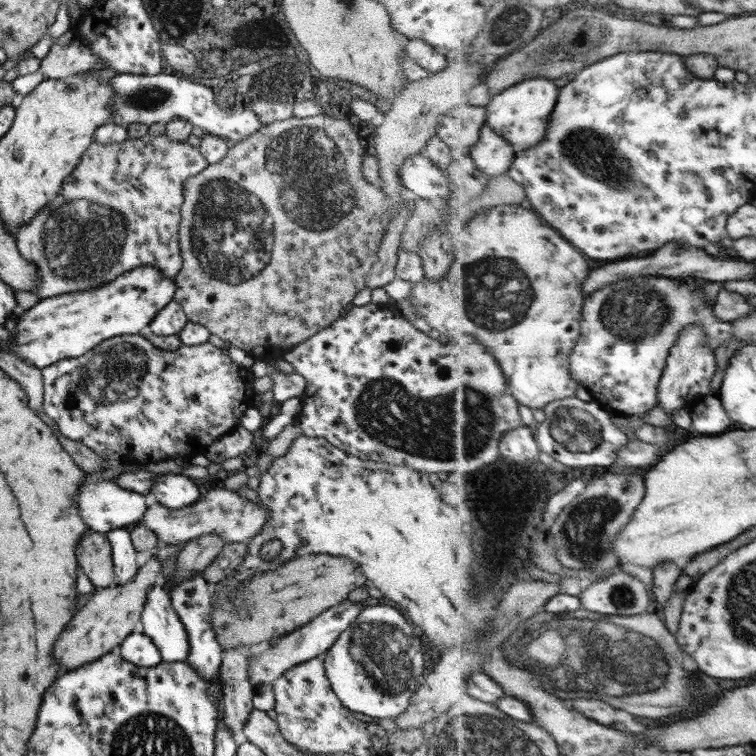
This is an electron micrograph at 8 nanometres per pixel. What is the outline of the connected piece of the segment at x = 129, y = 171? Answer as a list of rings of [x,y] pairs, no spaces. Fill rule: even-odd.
[[[146,133],[146,135],[139,139],[128,138],[115,143],[100,144],[99,142],[93,142],[83,152],[76,168],[65,177],[62,191],[58,193],[58,196],[52,199],[42,210],[39,210],[37,215],[28,224],[23,224],[17,230],[16,242],[18,250],[27,261],[37,266],[37,271],[41,278],[37,284],[37,288],[32,293],[35,293],[39,299],[59,294],[83,293],[84,291],[104,286],[104,283],[114,280],[119,274],[127,273],[129,270],[142,265],[155,266],[168,278],[172,280],[176,278],[183,263],[179,247],[179,226],[181,221],[181,206],[184,202],[184,182],[187,182],[191,176],[202,172],[208,165],[203,155],[200,154],[198,147],[188,144],[186,140],[172,140],[165,133],[158,136]]]

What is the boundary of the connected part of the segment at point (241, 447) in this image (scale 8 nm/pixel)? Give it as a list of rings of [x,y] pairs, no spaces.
[[[242,425],[236,426],[225,436],[222,436],[217,442],[210,445],[205,455],[211,460],[214,467],[219,467],[220,463],[228,458],[243,456],[249,452],[253,445],[254,436]]]

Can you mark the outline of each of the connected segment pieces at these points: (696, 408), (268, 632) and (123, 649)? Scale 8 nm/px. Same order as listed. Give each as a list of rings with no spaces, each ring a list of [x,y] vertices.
[[[711,393],[703,396],[690,409],[693,418],[692,430],[700,434],[718,434],[730,430],[734,426],[734,420],[730,417],[724,402],[718,393]]]
[[[327,554],[304,555],[286,561],[274,570],[256,573],[249,581],[242,583],[235,590],[235,598],[239,600],[239,609],[233,609],[227,602],[216,595],[211,595],[210,618],[215,632],[216,640],[222,650],[230,651],[242,646],[254,646],[262,640],[273,641],[286,633],[291,633],[295,628],[306,624],[312,617],[322,614],[332,606],[346,600],[348,594],[355,588],[368,583],[363,569],[351,558],[333,557]]]
[[[130,633],[120,643],[120,655],[138,666],[153,667],[163,660],[154,642],[146,633]]]

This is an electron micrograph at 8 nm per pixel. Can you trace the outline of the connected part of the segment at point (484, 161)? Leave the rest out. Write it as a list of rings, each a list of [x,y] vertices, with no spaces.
[[[487,124],[479,143],[471,149],[476,164],[484,173],[493,178],[509,172],[517,159],[515,144],[501,135],[492,125]]]

